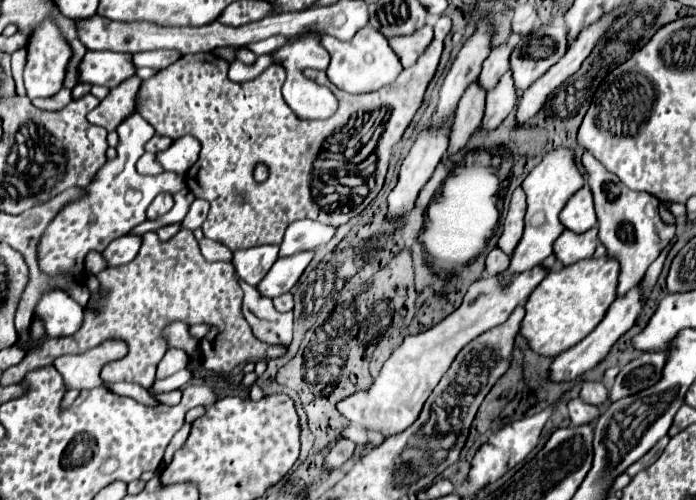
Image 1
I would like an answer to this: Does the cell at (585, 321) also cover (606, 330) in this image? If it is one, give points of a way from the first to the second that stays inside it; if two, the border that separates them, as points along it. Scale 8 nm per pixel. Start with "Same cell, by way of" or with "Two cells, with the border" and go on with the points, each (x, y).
Two cells, with the border (561, 353), (579, 344), (580, 340), (583, 340), (594, 331), (594, 328), (604, 319), (608, 308), (610, 308), (617, 296)

